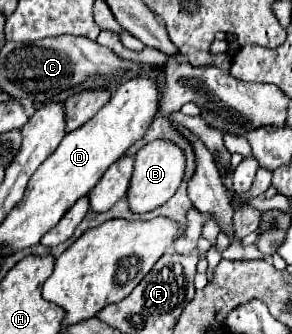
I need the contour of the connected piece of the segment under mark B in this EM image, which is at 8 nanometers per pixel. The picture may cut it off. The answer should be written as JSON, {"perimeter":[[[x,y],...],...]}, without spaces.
{"perimeter":[[[155,140],[155,142],[149,142],[147,146],[143,146],[135,154],[135,168],[133,168],[133,176],[131,176],[129,190],[127,190],[127,200],[129,200],[131,212],[143,214],[143,212],[151,212],[151,210],[163,206],[177,192],[177,188],[183,180],[183,174],[185,174],[185,156],[183,156],[183,150],[177,148],[173,142]]]}

